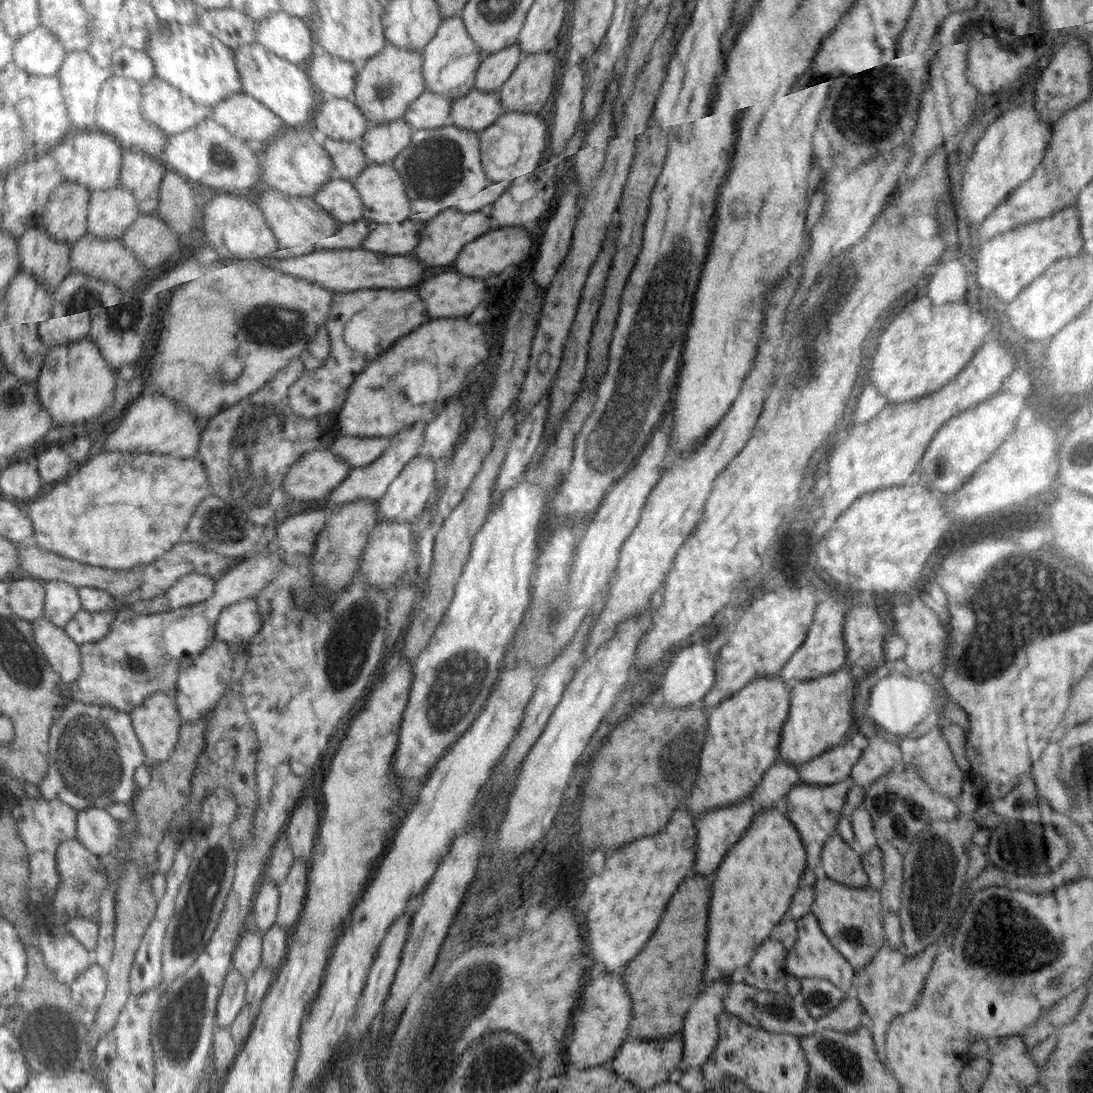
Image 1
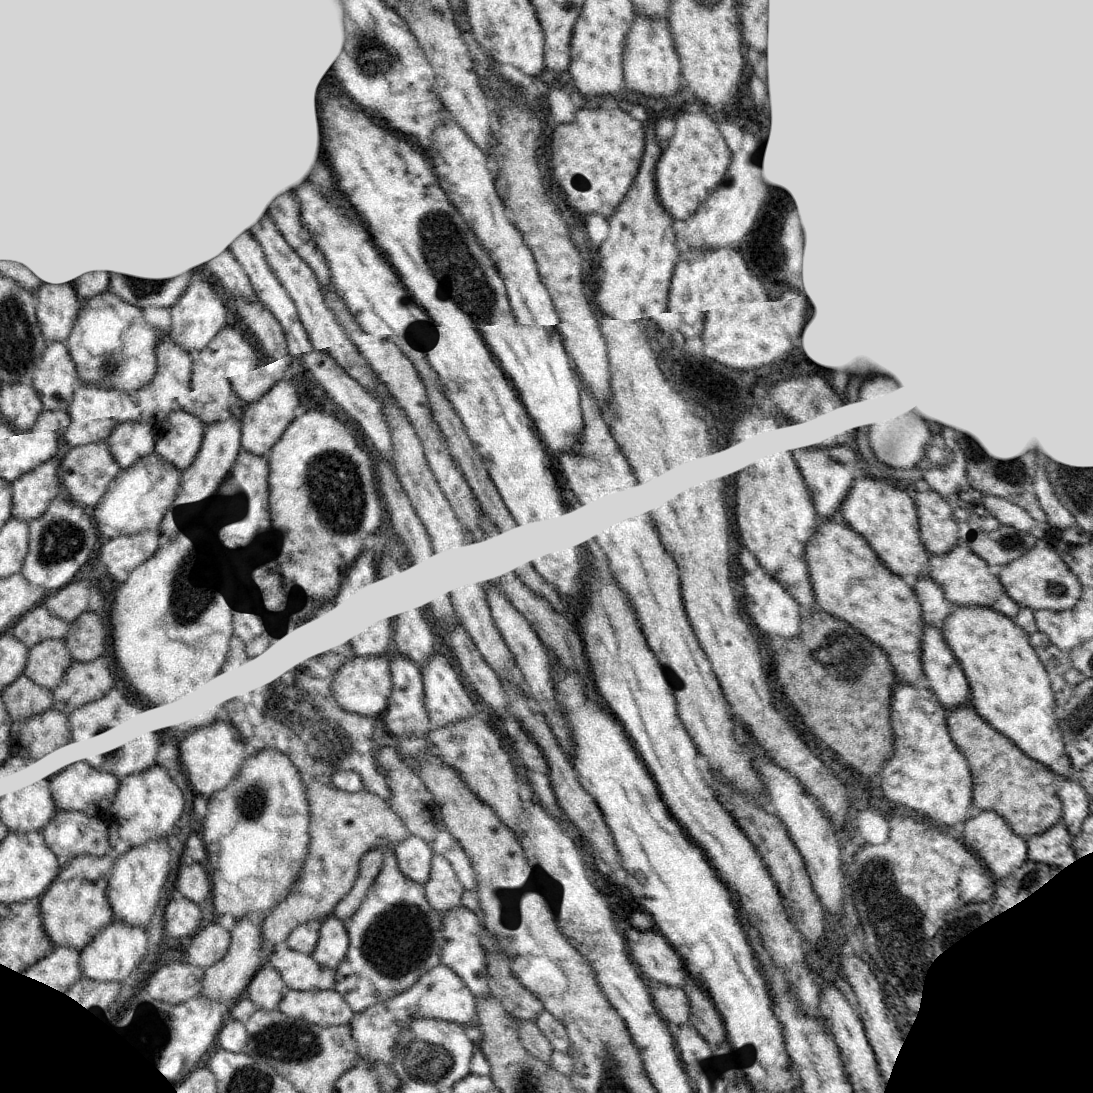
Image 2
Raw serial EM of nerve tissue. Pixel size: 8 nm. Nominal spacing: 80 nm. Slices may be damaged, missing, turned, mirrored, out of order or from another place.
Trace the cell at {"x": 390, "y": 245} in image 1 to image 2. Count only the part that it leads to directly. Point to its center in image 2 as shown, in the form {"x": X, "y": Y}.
{"x": 179, "y": 437}

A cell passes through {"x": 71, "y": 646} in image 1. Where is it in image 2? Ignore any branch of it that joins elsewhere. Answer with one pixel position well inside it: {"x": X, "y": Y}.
{"x": 327, "y": 1007}

